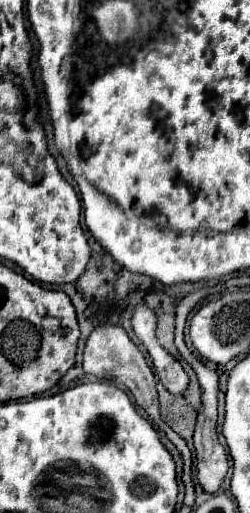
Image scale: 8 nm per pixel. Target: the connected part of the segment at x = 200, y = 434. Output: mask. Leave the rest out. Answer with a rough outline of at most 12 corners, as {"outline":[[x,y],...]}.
{"outline":[[202,409],[194,431],[196,473],[218,491],[228,455],[216,435],[218,409]]}

